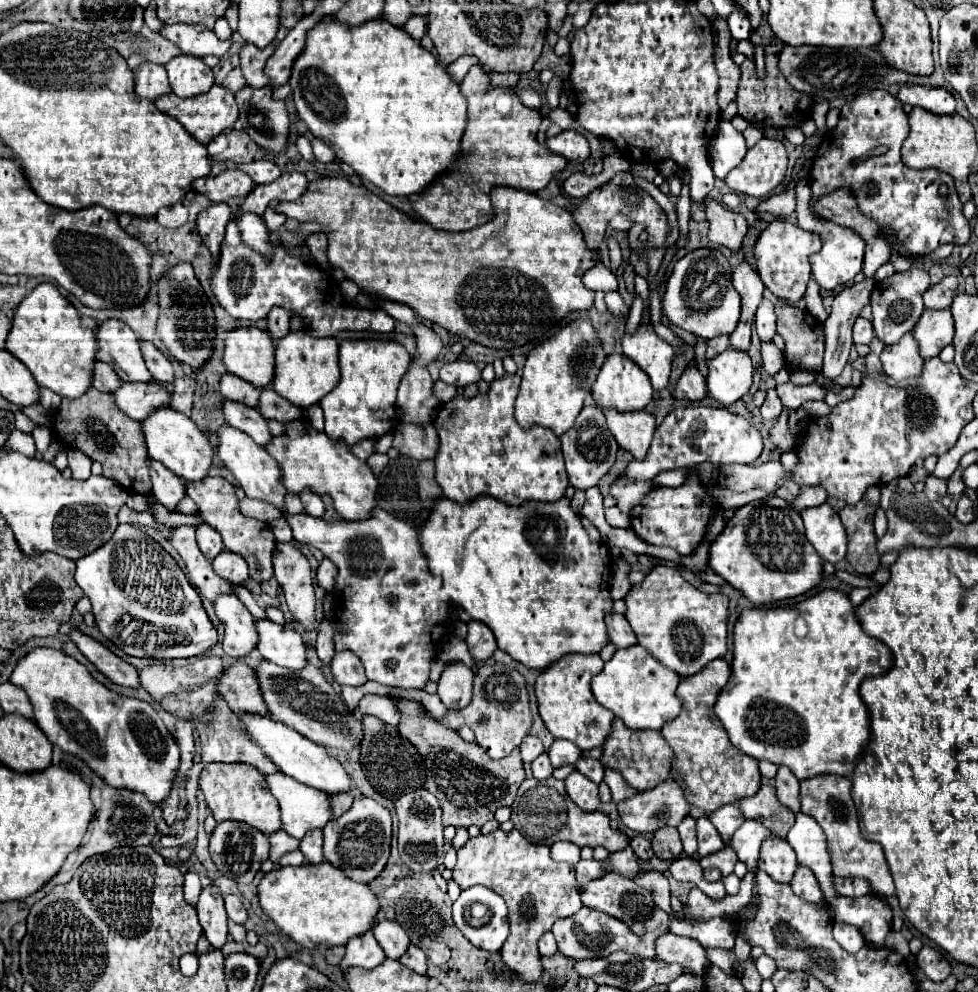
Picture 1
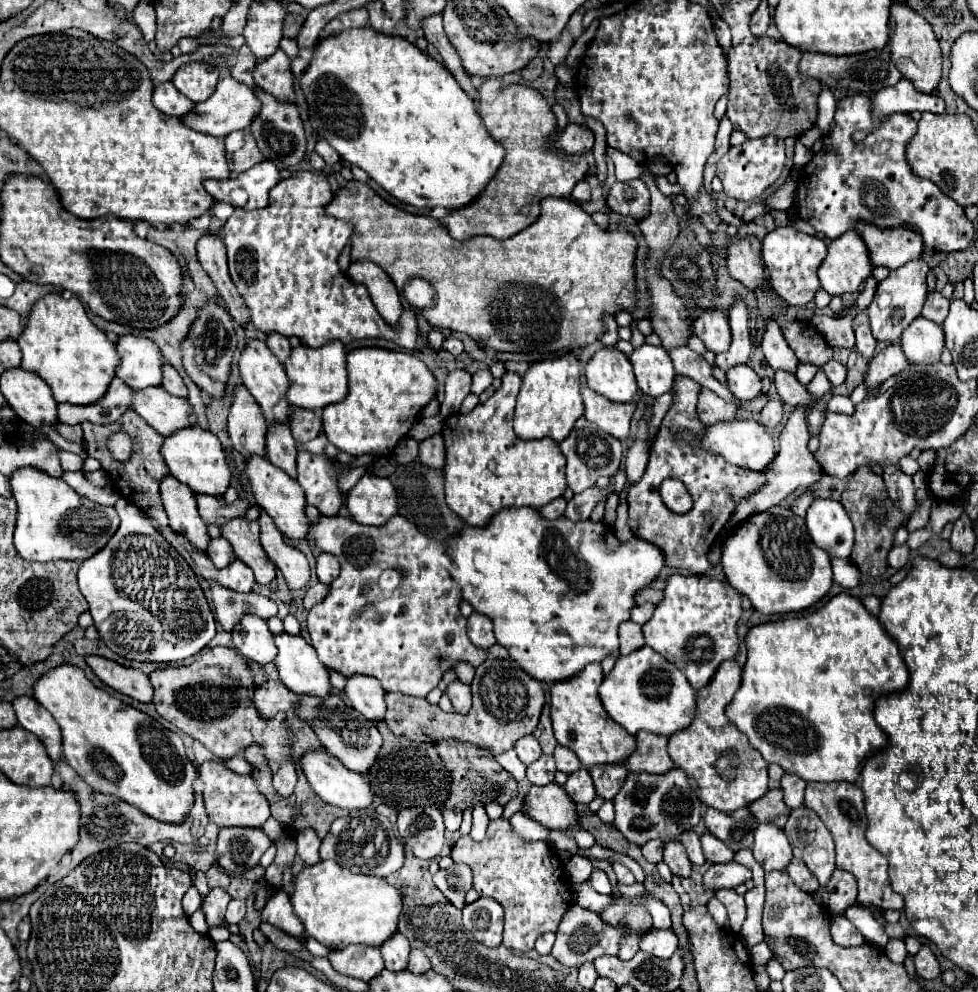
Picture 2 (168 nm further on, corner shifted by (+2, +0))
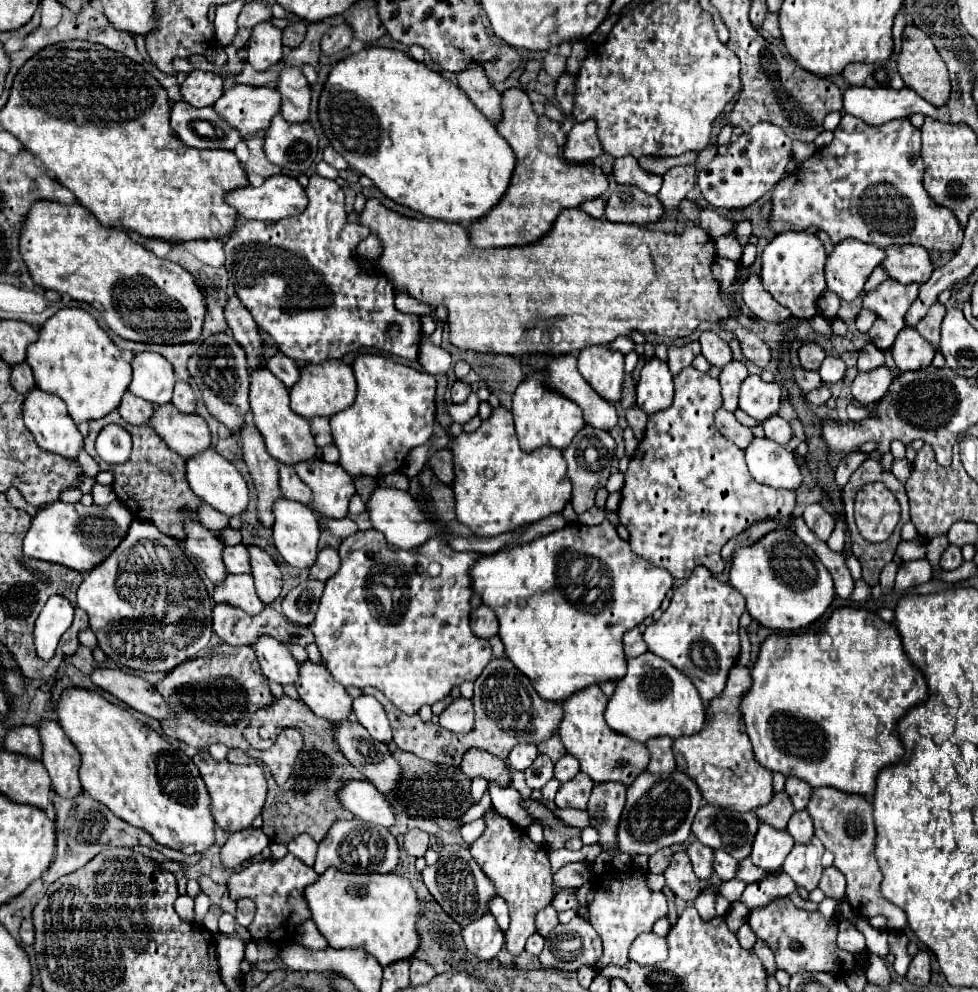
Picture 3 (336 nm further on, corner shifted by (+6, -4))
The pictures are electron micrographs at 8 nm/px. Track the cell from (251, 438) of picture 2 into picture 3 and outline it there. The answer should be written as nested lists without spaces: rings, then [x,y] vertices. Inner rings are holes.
[[[250,421],[246,423],[244,431],[238,433],[238,441],[242,443],[244,463],[248,465],[256,493],[258,493],[258,517],[266,527],[272,527],[274,503],[282,497],[280,485],[278,485],[278,463],[272,459],[264,447],[264,439],[260,431],[256,431],[256,425]]]

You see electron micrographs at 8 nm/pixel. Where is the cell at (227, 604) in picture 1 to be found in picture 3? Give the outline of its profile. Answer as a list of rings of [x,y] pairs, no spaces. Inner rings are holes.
[[[260,639],[252,645],[262,673],[280,685],[294,685],[298,681],[298,661],[292,657],[290,649],[276,639]]]

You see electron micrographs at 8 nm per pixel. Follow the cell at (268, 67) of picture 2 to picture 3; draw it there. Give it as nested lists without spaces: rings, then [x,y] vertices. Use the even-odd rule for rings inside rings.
[[[286,67],[278,79],[282,95],[282,115],[288,123],[306,123],[310,115],[310,85],[300,67]]]

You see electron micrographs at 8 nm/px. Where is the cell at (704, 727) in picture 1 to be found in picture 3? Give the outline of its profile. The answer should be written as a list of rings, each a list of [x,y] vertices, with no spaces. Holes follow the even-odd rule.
[[[734,665],[728,675],[724,693],[720,695],[720,699],[712,701],[712,707],[718,707],[720,703],[720,715],[712,715],[708,709],[704,729],[696,735],[676,739],[672,747],[674,757],[678,761],[678,771],[686,773],[698,783],[702,797],[708,803],[740,813],[754,811],[774,797],[772,773],[760,763],[756,763],[752,743],[744,731],[740,715],[740,701],[746,695],[746,691],[750,691],[750,687],[752,687],[750,669],[744,665]]]

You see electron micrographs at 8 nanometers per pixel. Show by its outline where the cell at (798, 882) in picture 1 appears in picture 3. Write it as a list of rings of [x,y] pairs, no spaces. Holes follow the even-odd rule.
[[[818,837],[810,839],[808,843],[796,843],[790,855],[784,861],[784,873],[788,873],[798,887],[804,887],[806,891],[816,889],[818,879],[822,875],[820,857],[824,853],[824,845]]]

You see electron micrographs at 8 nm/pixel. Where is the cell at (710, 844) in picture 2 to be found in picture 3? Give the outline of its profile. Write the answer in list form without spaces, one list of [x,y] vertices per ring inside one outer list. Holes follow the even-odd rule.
[[[714,851],[714,869],[716,869],[716,875],[722,879],[722,881],[732,881],[736,877],[736,871],[738,871],[738,861],[728,855],[726,851]]]

